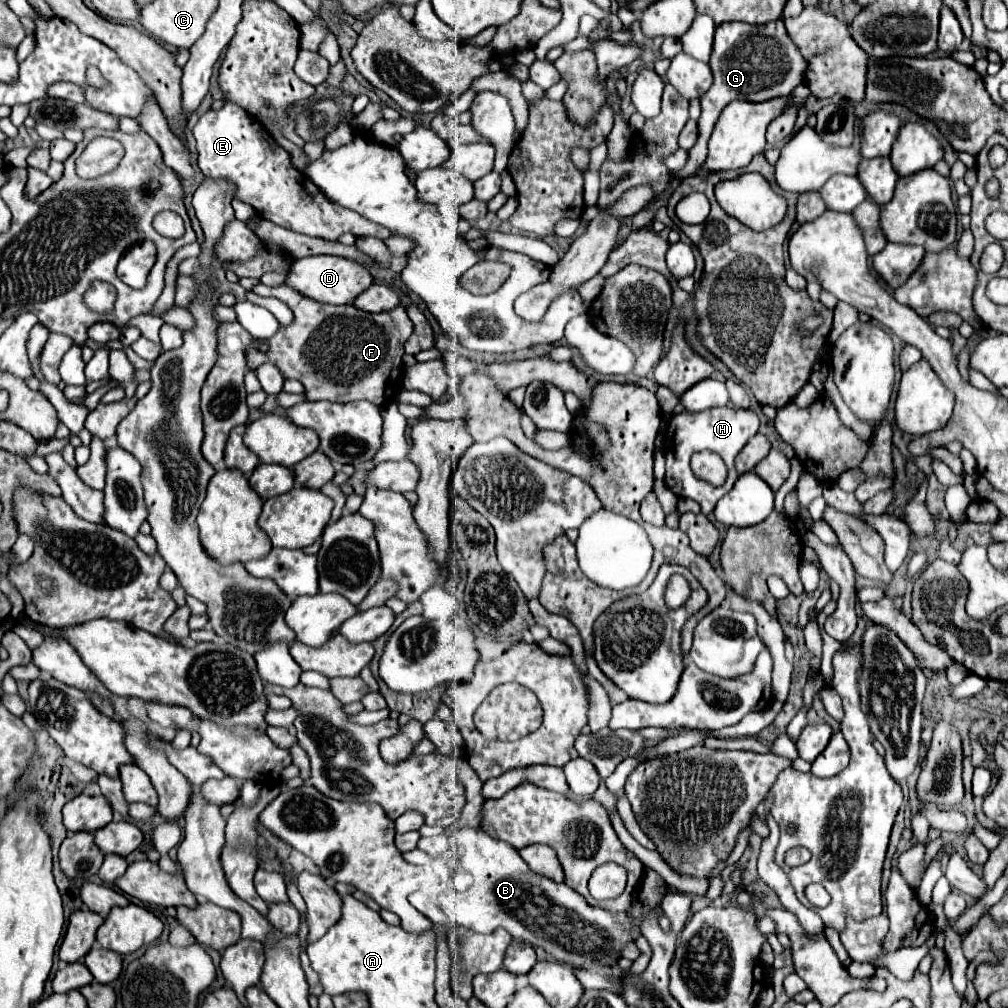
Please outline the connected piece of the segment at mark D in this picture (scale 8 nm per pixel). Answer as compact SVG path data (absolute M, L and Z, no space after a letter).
M306 256L294 260L292 268L288 270L286 284L302 296L322 304L352 304L354 298L372 284L372 276L362 264L350 262L340 256Z

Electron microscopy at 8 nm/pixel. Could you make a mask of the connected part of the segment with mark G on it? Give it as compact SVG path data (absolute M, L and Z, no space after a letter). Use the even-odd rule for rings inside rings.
M774 20L762 26L746 22L726 22L716 28L710 68L714 74L714 84L700 98L702 116L698 120L698 130L700 130L698 144L690 150L690 160L686 168L676 174L676 178L690 176L706 160L708 138L726 104L730 104L732 100L766 102L778 96L788 96L798 84L802 84L802 72L806 72L806 60L802 60L802 54L798 52L788 32L784 30L782 20Z

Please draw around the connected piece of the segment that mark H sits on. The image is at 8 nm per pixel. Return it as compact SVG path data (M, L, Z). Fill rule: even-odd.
M728 406L722 408L712 408L712 410L704 410L704 412L680 412L676 414L666 428L666 438L670 442L670 448L664 448L664 458L666 458L666 486L682 498L690 498L696 500L702 508L704 514L710 514L714 510L714 504L730 492L730 488L734 486L738 472L734 468L734 458L736 454L746 446L746 442L758 432L760 420L752 410L734 410ZM702 450L710 450L720 454L720 458L724 460L724 464L728 466L728 480L714 488L708 482L700 482L690 468L690 458L694 452L702 452Z

